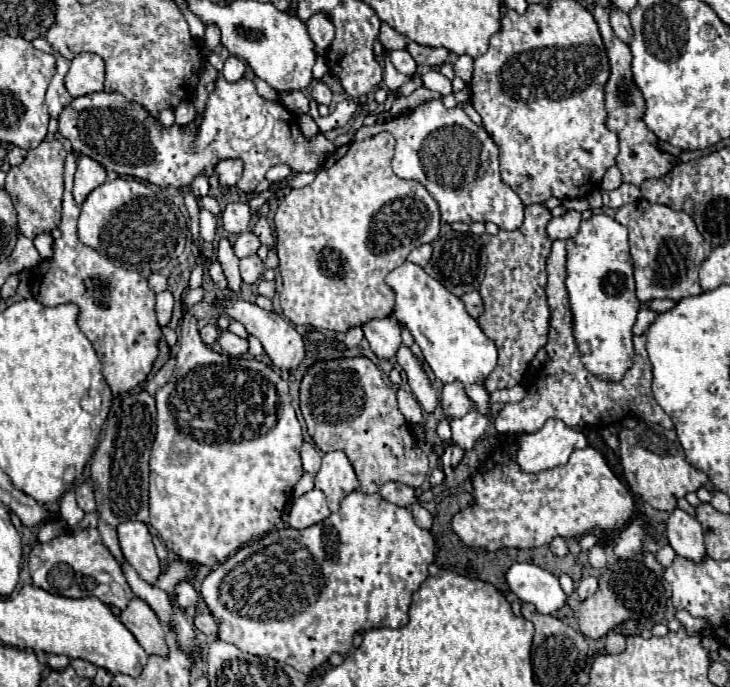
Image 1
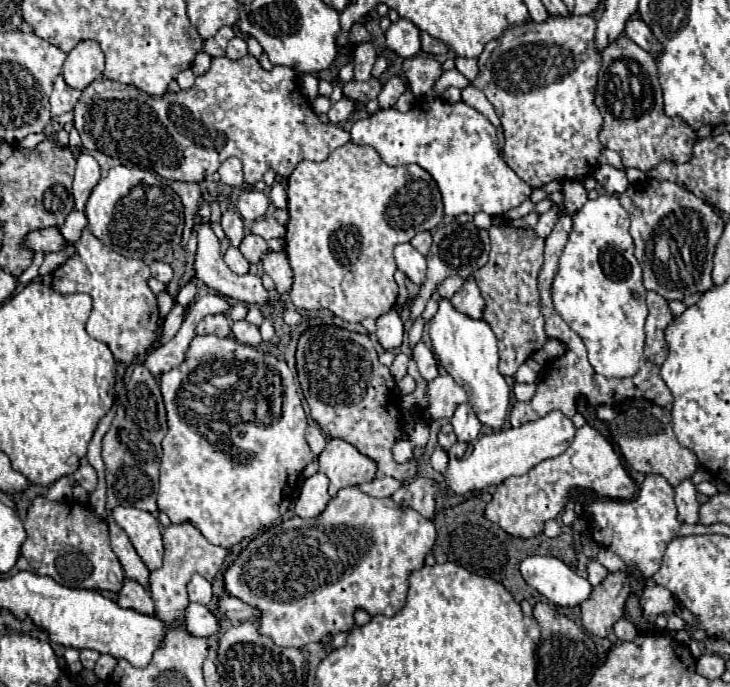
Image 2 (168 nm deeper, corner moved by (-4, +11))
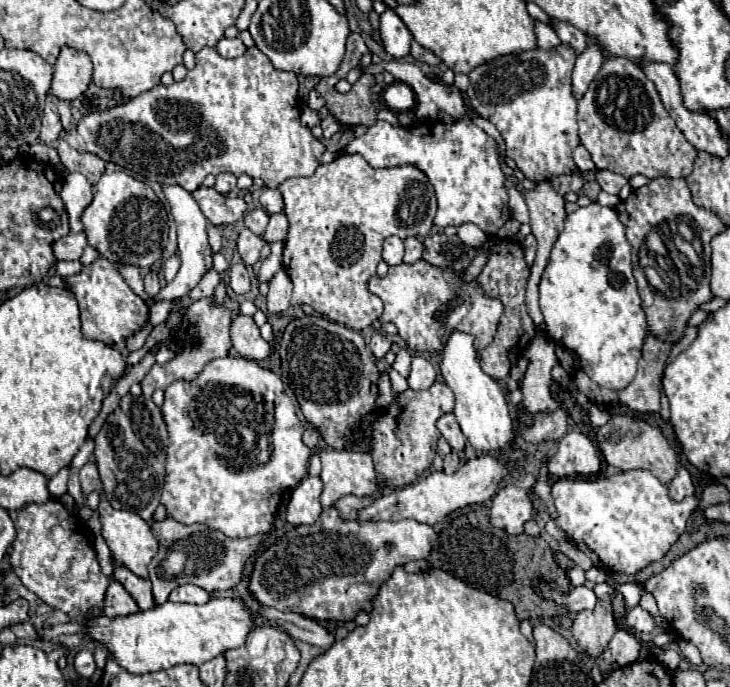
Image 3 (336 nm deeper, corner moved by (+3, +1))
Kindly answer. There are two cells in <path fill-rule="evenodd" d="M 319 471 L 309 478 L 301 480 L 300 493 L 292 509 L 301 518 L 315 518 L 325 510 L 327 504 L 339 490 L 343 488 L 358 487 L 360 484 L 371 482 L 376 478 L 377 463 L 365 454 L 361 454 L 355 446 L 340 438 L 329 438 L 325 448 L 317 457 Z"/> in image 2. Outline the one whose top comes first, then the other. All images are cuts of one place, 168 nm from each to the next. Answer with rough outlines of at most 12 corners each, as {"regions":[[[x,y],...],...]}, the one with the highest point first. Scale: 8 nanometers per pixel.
{"regions":[[[340,438],[317,458],[332,497],[376,478],[377,463]],[[320,471],[301,480],[292,504],[301,518],[319,516],[332,497]]]}

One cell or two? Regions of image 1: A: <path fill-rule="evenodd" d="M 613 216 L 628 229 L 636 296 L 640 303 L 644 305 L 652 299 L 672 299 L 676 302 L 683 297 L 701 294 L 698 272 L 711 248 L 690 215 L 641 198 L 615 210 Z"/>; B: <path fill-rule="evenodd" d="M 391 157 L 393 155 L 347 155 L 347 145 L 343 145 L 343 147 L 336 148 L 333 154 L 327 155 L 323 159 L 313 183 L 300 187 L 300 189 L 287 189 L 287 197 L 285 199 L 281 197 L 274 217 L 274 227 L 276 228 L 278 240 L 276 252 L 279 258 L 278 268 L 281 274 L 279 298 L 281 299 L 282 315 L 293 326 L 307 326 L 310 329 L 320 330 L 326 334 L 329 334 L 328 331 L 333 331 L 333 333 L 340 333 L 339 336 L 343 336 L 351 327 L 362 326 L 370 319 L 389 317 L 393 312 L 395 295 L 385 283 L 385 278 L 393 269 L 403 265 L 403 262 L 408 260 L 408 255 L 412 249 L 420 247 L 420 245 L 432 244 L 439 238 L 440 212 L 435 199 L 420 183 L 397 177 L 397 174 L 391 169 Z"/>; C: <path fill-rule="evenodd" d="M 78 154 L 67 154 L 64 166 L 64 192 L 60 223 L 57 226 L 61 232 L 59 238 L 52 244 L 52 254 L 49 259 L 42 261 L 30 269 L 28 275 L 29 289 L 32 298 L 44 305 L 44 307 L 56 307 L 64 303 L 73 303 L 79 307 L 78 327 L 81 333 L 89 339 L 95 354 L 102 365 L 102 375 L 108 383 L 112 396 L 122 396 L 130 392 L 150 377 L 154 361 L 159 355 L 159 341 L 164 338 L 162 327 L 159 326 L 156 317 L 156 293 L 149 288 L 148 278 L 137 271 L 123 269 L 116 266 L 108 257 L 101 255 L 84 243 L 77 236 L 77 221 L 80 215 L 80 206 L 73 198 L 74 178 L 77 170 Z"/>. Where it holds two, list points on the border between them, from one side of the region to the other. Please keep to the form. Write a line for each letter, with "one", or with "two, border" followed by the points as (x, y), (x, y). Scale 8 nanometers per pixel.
A: one
B: one
C: one

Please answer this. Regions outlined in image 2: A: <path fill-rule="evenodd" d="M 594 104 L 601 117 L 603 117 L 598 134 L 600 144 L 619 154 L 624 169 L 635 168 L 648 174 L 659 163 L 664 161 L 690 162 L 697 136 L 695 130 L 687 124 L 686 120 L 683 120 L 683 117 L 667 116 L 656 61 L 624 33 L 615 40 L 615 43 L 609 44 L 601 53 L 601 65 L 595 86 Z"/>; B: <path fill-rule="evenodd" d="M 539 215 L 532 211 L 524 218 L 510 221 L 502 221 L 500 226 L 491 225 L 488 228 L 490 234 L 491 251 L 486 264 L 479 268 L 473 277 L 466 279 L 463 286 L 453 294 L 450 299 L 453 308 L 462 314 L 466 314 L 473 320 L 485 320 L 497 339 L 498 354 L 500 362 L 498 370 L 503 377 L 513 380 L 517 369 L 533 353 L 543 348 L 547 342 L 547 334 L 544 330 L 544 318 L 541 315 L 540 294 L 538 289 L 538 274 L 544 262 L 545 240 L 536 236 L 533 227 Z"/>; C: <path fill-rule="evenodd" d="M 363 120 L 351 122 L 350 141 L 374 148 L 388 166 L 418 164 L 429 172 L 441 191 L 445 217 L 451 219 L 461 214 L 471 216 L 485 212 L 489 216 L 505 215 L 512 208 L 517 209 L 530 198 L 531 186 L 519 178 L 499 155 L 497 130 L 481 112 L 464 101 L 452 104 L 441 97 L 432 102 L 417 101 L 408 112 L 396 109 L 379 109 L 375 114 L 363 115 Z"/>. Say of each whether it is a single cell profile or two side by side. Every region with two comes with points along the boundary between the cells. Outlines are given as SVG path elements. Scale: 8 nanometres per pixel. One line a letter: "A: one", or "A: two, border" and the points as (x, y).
A: one
B: two, border (473, 277), (485, 303), (482, 312), (483, 318)
C: one

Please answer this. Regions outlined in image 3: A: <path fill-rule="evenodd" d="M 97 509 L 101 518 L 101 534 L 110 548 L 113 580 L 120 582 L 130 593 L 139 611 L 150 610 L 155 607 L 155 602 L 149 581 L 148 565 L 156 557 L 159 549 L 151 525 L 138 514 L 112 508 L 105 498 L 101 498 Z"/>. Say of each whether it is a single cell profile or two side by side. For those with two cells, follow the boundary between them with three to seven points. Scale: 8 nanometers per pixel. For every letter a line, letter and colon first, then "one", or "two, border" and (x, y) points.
A: two, border (111, 557), (121, 562), (137, 575), (148, 579)

